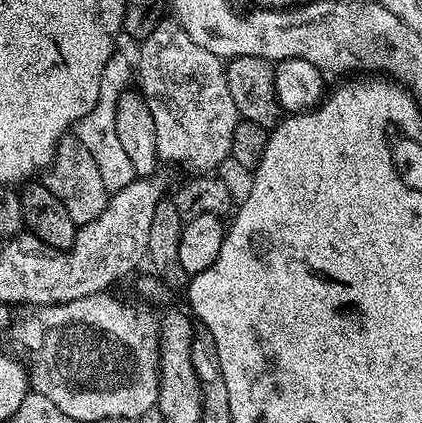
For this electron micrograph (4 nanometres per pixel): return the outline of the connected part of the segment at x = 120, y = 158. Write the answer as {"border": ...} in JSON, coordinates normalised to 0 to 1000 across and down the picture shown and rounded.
{"border":[[[273,121],[263,139],[254,139],[254,158],[244,158],[244,187],[235,187],[235,234],[225,253],[216,253],[216,262],[206,262],[206,272],[197,272],[197,281],[178,298],[178,322],[187,329],[187,338],[197,338],[197,348],[206,348],[206,357],[216,357],[225,385],[235,392],[244,442],[263,461],[301,442],[301,433],[320,423],[308,369],[291,357],[289,340],[280,331],[280,312],[273,310],[275,246],[308,208],[310,184],[320,173],[320,154],[310,135],[306,144],[303,130],[287,123]]]}

